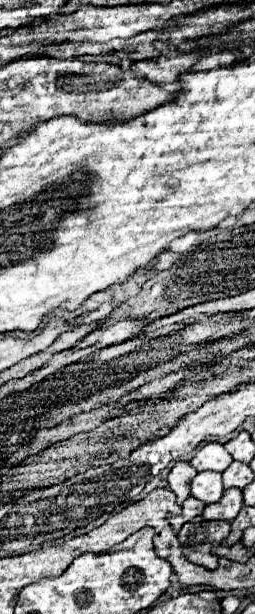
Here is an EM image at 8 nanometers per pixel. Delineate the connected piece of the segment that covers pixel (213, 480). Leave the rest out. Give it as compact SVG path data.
M199 472L191 482L191 496L199 498L205 504L217 502L223 496L225 488L221 482L221 474L217 472Z

